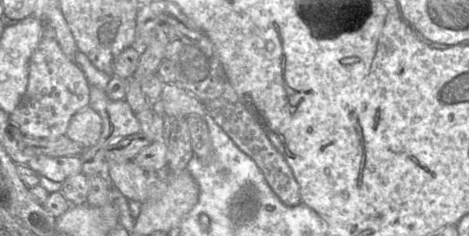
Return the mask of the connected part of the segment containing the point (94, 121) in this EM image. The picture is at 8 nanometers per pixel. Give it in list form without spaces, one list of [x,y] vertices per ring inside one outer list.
[[[86,106],[72,116],[65,135],[85,147],[92,147],[98,143],[101,133],[101,116]]]

